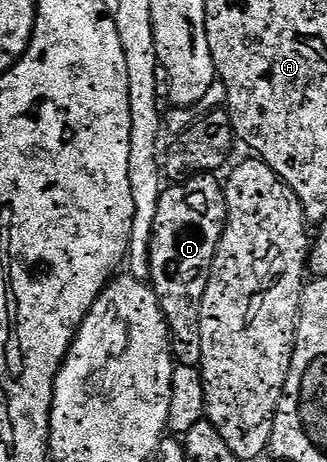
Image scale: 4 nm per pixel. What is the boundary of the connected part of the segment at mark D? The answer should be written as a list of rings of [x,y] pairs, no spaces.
[[[200,174],[169,186],[158,201],[158,217],[154,217],[150,286],[159,297],[160,308],[164,310],[164,318],[168,321],[168,330],[172,336],[172,358],[179,366],[199,368],[202,361],[202,329],[188,331],[188,327],[192,327],[192,319],[200,319],[202,297],[206,293],[216,250],[228,220],[224,183],[216,178],[215,174]]]

